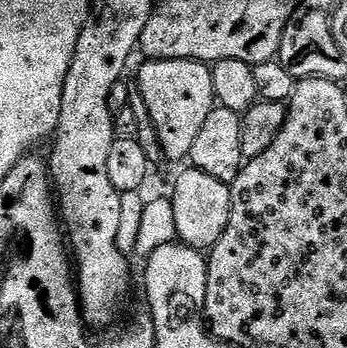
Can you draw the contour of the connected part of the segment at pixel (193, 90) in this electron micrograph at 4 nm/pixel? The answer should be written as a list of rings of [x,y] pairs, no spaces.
[[[156,58],[143,63],[138,70],[138,90],[158,129],[162,150],[170,158],[189,159],[192,144],[196,144],[196,136],[200,136],[200,128],[204,128],[204,120],[216,109],[213,69],[191,58]]]

